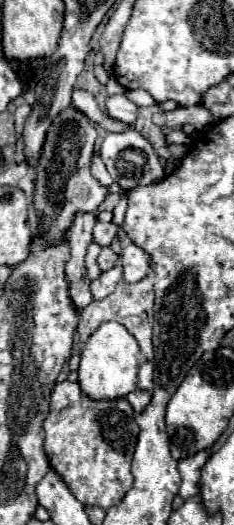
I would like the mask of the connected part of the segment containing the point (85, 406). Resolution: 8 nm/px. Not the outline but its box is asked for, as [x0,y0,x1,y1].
[43,381,139,509]

